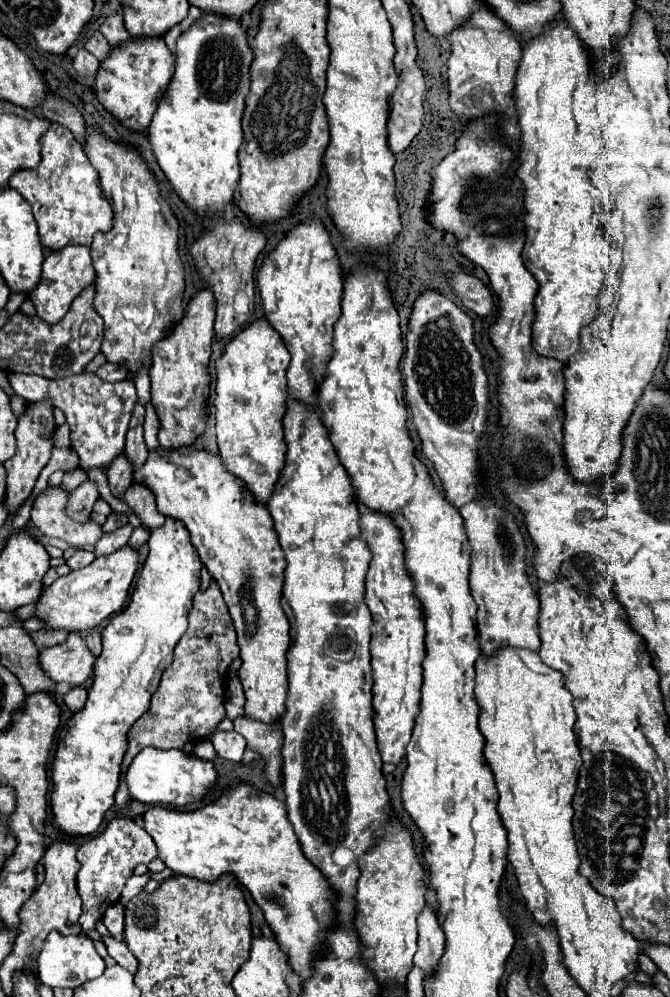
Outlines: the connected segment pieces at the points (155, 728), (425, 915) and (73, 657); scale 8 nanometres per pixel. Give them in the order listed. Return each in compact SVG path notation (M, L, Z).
M212 579L208 589L196 593L194 607L188 615L188 631L180 639L174 651L172 665L164 671L158 691L152 695L146 717L140 717L128 733L128 751L124 755L122 773L128 769L140 749L152 745L158 749L184 749L186 743L194 743L212 733L226 717L224 693L228 667L240 655L236 643L236 629L222 599L218 583Z
M424 905L418 915L418 951L414 963L430 975L444 951L444 931L438 923L438 915L430 905Z
M70 633L62 645L40 651L40 665L56 683L66 681L70 685L82 685L92 677L94 663L96 655L78 633Z

